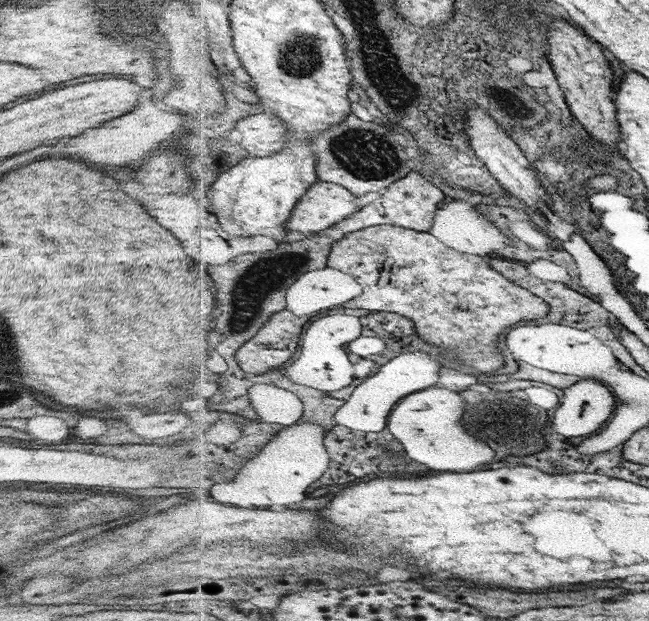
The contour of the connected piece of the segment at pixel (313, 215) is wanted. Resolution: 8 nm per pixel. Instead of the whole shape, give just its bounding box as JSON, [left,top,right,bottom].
[288,181,358,236]

